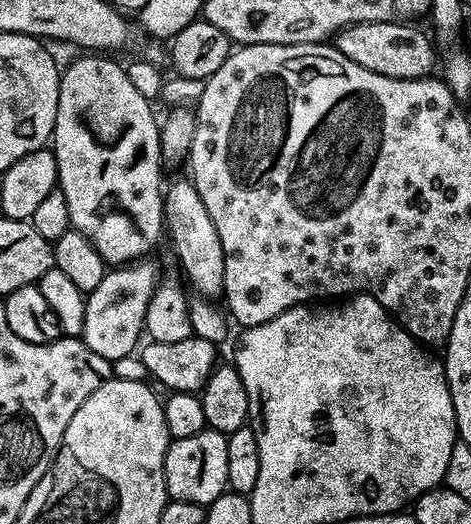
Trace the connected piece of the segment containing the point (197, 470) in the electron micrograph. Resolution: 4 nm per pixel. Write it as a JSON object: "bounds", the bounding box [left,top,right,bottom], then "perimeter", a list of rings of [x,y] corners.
{"bounds":[164,428,228,507],"perimeter":[[[209,428],[196,432],[196,436],[184,436],[171,441],[164,460],[166,493],[173,500],[188,500],[192,504],[207,507],[228,490],[228,444],[227,435]]]}

